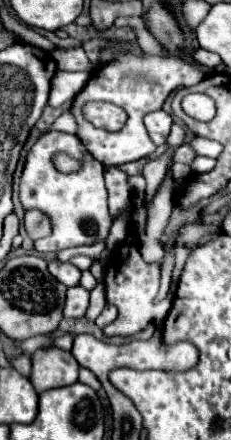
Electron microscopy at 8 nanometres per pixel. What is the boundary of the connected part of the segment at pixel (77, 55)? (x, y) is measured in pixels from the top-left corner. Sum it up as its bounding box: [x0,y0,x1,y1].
[51,46,92,72]

